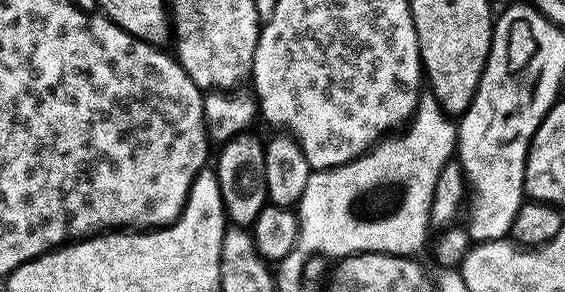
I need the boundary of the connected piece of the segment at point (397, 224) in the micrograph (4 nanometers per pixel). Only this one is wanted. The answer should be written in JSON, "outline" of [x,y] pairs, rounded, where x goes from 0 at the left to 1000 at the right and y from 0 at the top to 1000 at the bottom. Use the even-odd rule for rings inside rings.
{"outline":[[[763,325],[747,329],[731,404],[713,449],[697,452],[667,486],[651,524],[616,551],[591,579],[563,579],[549,589],[543,640],[529,692],[529,753],[538,808],[561,808],[582,853],[604,853],[604,880],[627,866],[696,866],[701,880],[731,880],[745,849],[754,849],[761,788],[759,726],[770,668],[770,613],[777,586],[804,534],[809,503],[809,428],[796,390],[777,366]],[[706,627],[706,654],[671,654],[671,702],[625,702],[646,654],[660,654],[667,634]]]}

